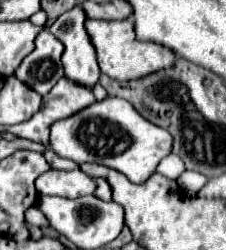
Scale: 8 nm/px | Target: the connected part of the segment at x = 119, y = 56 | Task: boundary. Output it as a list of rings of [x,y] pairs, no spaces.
[[[126,17],[120,21],[100,21],[100,19],[96,21],[96,19],[92,19],[92,21],[86,21],[86,31],[90,35],[92,45],[96,47],[98,65],[100,65],[102,73],[106,73],[112,79],[132,81],[132,79],[146,77],[154,71],[160,71],[160,69],[176,63],[176,55],[168,47],[136,39],[132,17]]]

